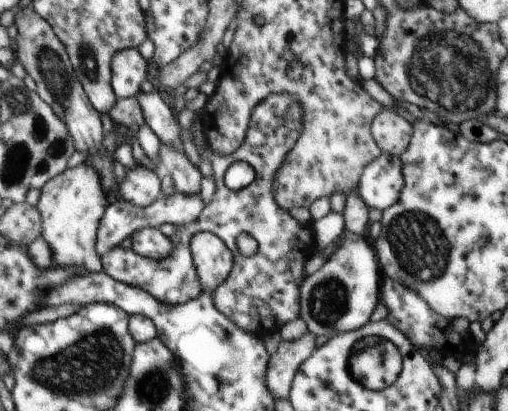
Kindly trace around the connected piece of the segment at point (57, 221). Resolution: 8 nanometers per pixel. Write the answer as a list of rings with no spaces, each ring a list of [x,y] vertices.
[[[84,163],[67,168],[42,189],[42,196],[37,204],[43,218],[44,237],[53,248],[55,264],[63,267],[83,266],[85,272],[102,273],[101,260],[94,252],[96,228],[106,208],[106,196],[102,192],[101,175],[90,165]]]

